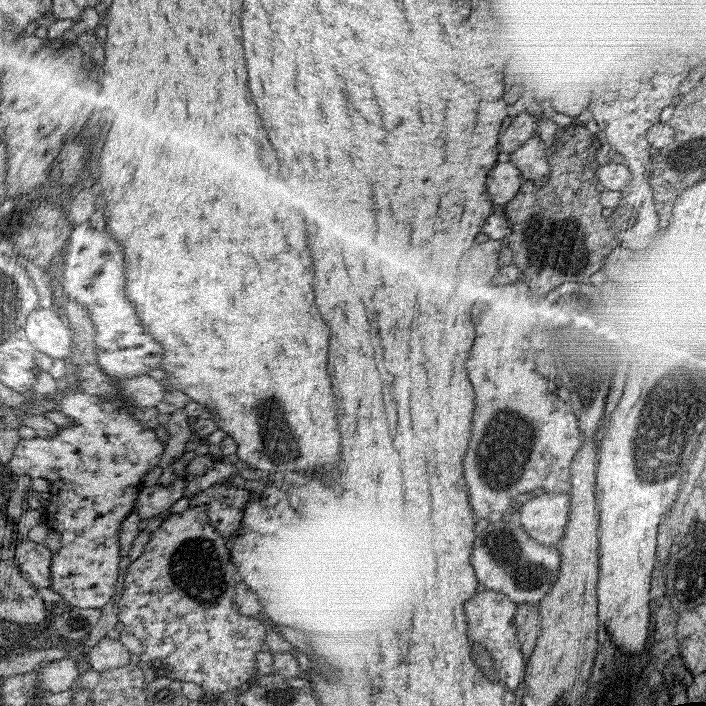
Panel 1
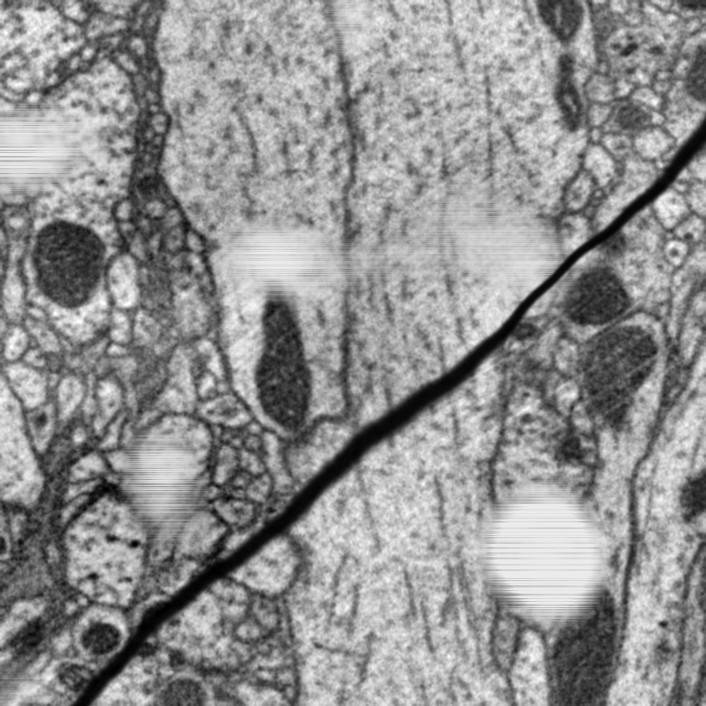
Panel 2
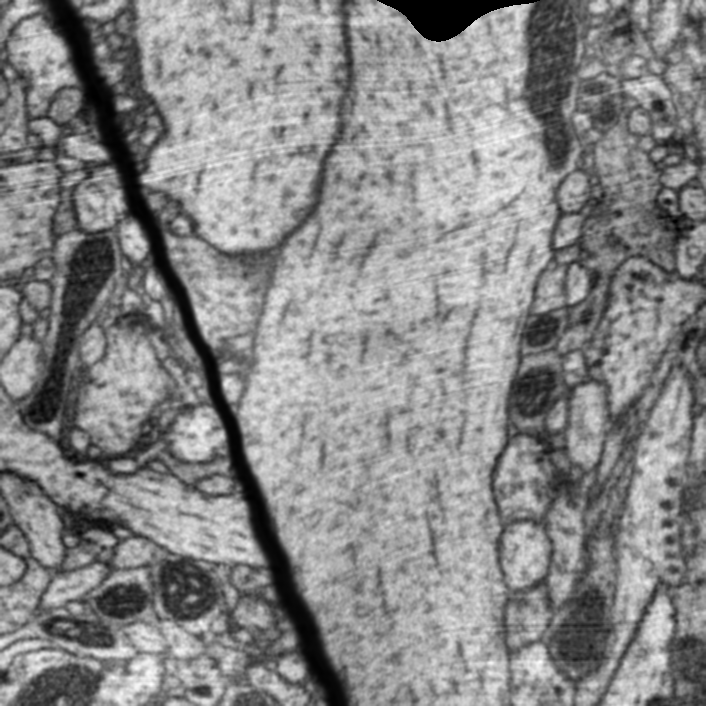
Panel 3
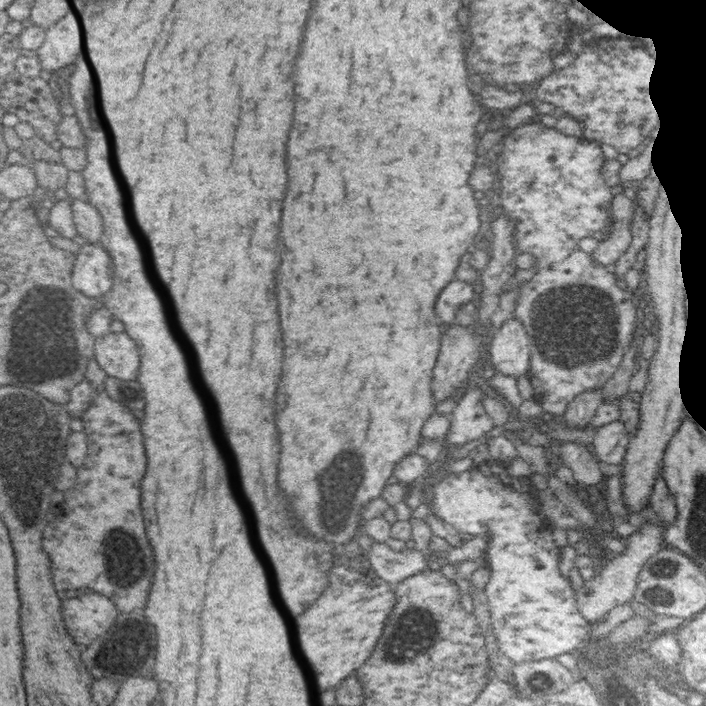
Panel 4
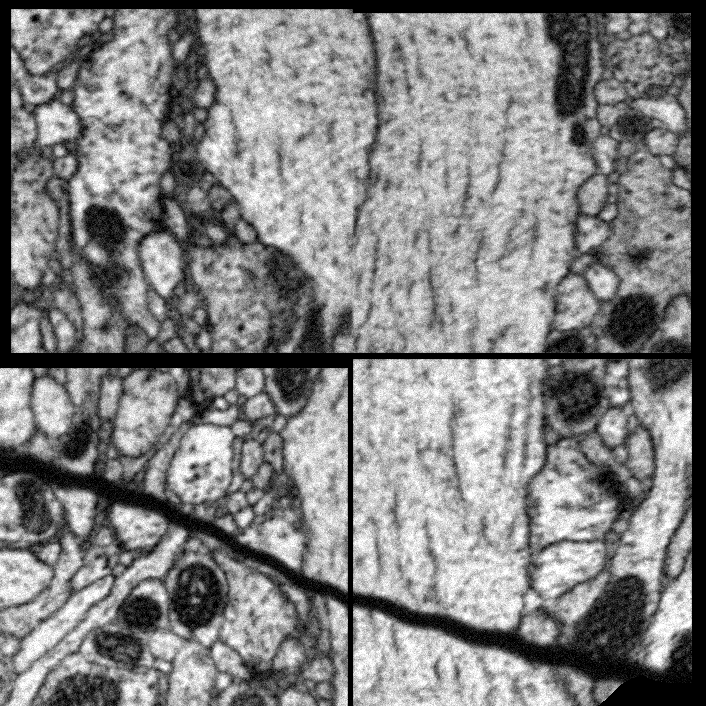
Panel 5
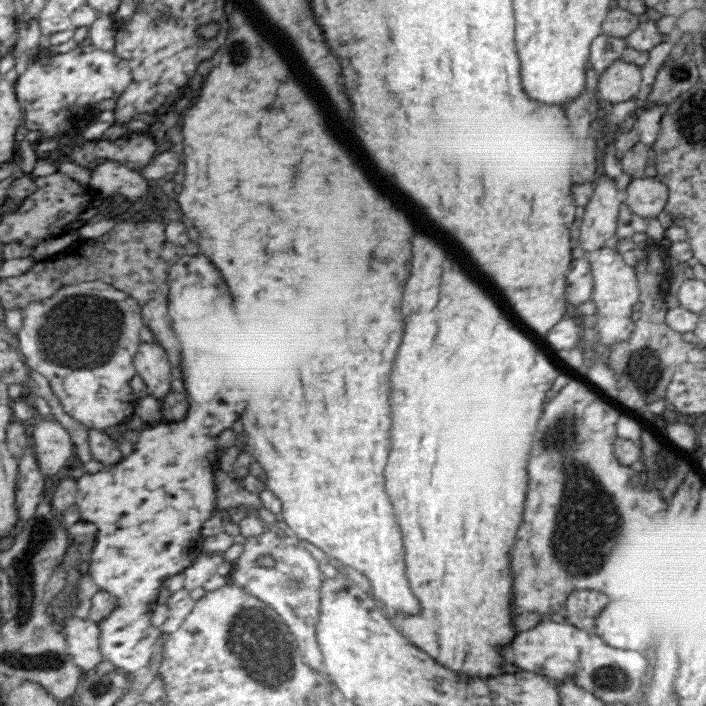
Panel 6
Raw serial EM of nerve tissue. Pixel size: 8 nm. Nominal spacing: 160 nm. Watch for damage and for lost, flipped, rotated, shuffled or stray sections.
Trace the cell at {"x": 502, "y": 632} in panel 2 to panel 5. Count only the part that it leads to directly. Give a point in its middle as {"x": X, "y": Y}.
{"x": 536, "y": 635}

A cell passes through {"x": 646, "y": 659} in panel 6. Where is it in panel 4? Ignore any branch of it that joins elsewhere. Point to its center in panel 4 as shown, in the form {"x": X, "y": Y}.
{"x": 128, "y": 651}

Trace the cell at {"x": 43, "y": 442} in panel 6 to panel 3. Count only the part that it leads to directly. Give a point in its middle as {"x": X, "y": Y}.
{"x": 20, "y": 368}

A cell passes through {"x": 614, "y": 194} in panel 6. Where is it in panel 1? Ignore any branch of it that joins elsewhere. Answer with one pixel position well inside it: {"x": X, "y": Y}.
{"x": 521, "y": 131}

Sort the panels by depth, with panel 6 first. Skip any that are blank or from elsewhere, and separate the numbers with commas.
6, 1, 4, 2, 5, 3

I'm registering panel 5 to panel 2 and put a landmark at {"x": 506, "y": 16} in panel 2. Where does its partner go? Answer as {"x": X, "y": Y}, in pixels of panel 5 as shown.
{"x": 521, "y": 27}

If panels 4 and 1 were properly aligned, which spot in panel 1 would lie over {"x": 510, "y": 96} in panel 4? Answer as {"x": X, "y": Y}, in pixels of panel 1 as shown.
{"x": 79, "y": 5}

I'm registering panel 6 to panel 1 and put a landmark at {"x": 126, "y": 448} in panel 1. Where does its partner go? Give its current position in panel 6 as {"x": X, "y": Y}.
{"x": 189, "y": 494}

